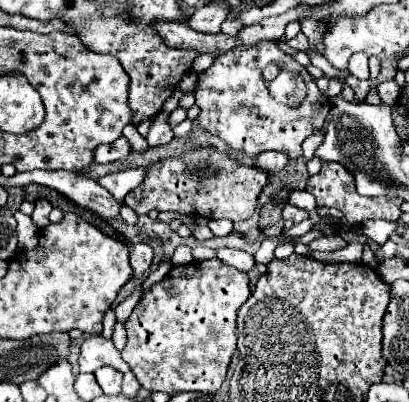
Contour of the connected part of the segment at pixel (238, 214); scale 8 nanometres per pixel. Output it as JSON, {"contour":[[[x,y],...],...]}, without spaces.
{"contour":[[[197,147],[179,157],[151,163],[143,183],[125,197],[125,205],[131,207],[137,215],[147,215],[151,209],[157,209],[177,211],[189,217],[199,215],[205,219],[229,219],[239,223],[253,215],[257,197],[267,183],[269,177],[265,171],[241,165],[219,149]]]}

